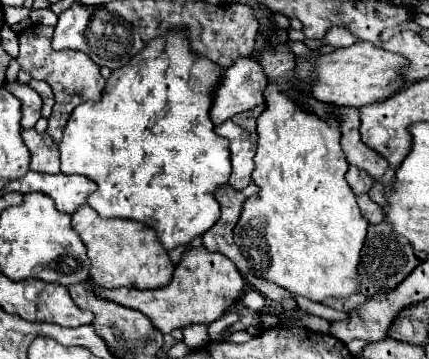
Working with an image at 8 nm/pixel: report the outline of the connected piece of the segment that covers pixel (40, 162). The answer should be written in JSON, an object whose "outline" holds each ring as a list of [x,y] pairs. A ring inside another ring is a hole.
{"outline":[[[27,129],[21,133],[23,143],[31,151],[31,171],[59,173],[59,147],[47,133]]]}

